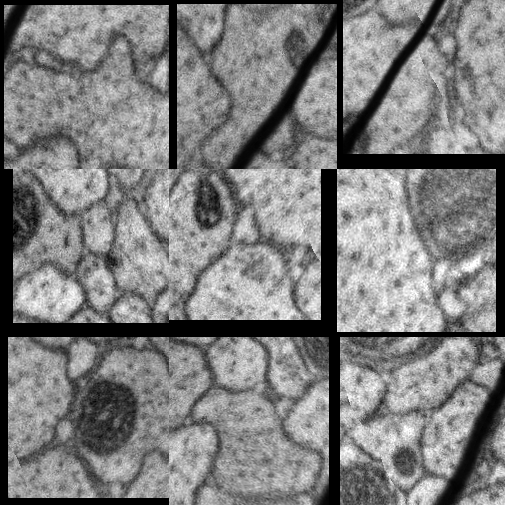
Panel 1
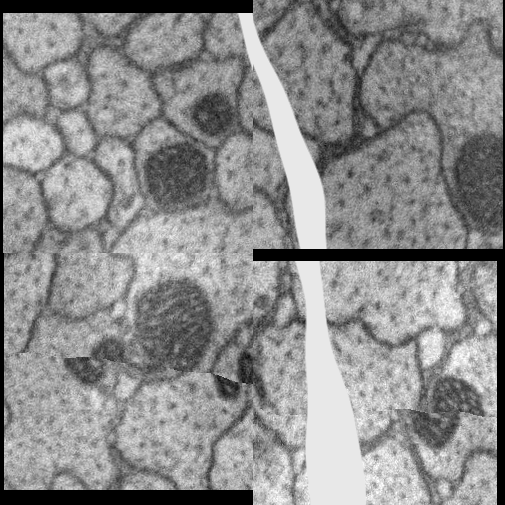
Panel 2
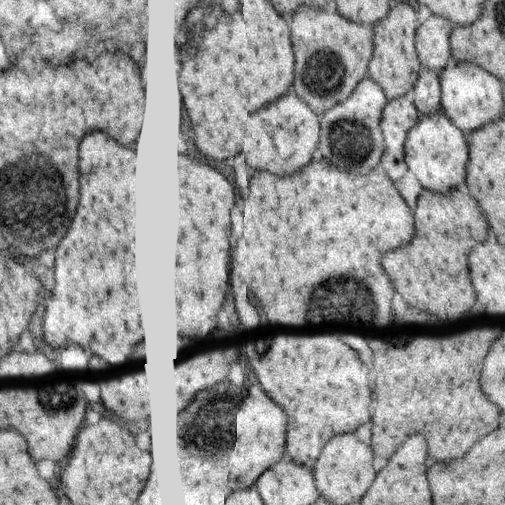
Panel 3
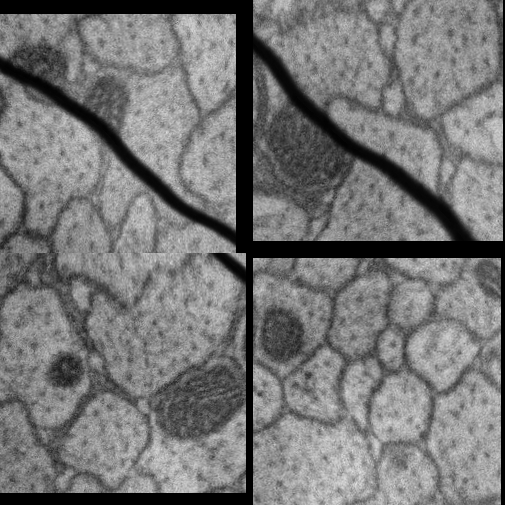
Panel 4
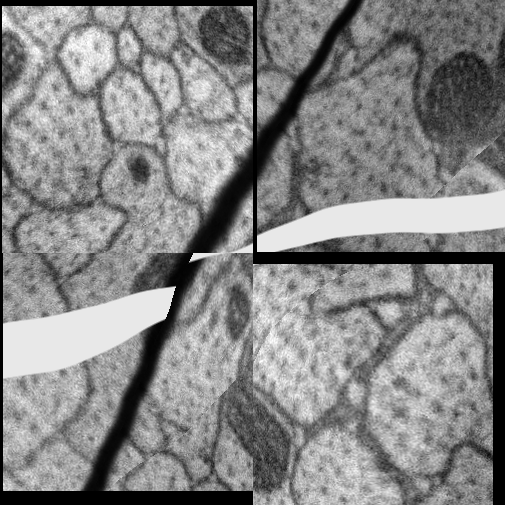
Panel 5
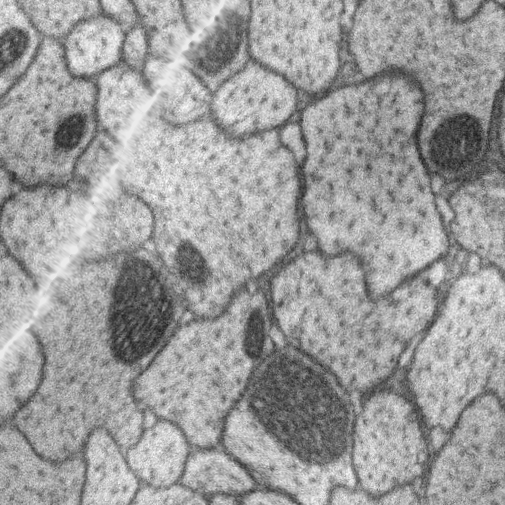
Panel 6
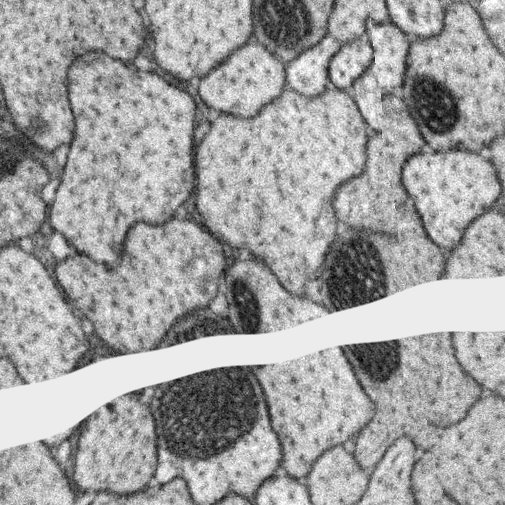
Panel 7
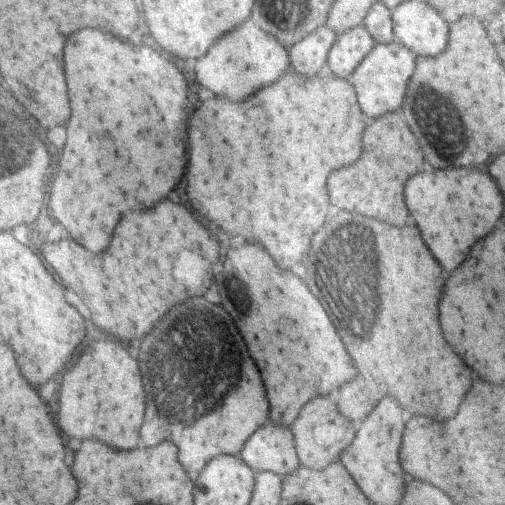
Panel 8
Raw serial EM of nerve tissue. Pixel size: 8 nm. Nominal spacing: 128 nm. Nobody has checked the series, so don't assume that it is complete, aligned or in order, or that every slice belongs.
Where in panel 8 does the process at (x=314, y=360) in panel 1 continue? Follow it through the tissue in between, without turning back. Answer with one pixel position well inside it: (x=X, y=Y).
(x=306, y=57)

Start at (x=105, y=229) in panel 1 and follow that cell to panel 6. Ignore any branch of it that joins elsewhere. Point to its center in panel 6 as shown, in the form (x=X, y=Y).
(x=117, y=5)

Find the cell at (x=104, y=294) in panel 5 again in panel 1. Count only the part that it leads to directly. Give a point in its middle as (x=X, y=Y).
(x=271, y=65)

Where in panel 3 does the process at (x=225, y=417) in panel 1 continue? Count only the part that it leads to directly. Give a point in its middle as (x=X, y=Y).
(x=433, y=275)

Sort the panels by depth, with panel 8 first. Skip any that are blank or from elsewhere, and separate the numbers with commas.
8, 7, 6, 5, 4, 3, 2, 1

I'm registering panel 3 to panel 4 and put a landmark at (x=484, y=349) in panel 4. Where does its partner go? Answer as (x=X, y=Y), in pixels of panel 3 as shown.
(x=497, y=75)

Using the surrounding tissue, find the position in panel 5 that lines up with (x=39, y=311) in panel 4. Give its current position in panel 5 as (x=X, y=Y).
(x=440, y=358)

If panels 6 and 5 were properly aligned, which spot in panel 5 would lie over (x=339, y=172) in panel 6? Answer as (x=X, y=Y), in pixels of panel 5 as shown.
(x=341, y=138)

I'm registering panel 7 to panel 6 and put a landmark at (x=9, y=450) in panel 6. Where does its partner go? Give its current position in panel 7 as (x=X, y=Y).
(x=490, y=430)

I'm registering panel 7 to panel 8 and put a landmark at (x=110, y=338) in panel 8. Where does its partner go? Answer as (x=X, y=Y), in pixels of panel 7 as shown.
(x=109, y=336)

